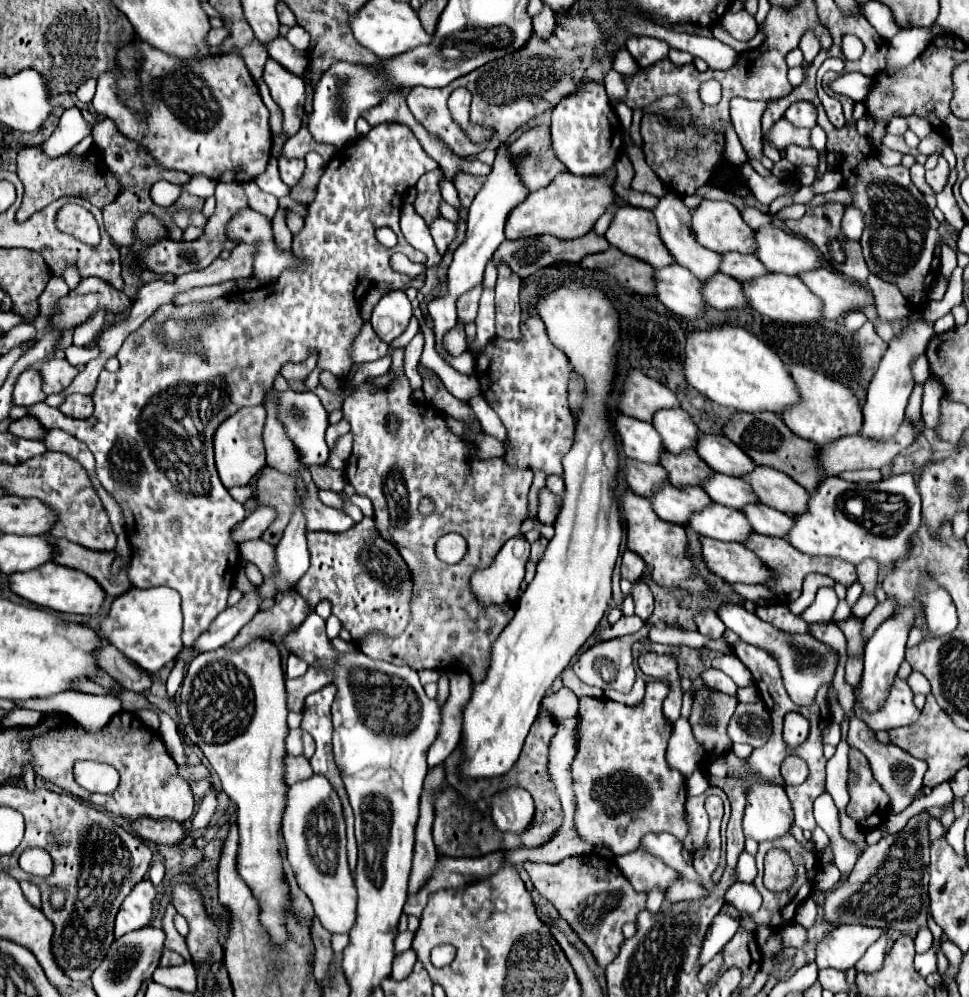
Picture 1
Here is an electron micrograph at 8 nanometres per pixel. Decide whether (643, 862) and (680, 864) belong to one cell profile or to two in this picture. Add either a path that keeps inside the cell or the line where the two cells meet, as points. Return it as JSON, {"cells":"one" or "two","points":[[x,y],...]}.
{"cells":"two","points":[[640,847],[645,848],[647,852],[653,853],[653,856],[661,857],[661,860],[664,860],[666,865],[678,871]]}

